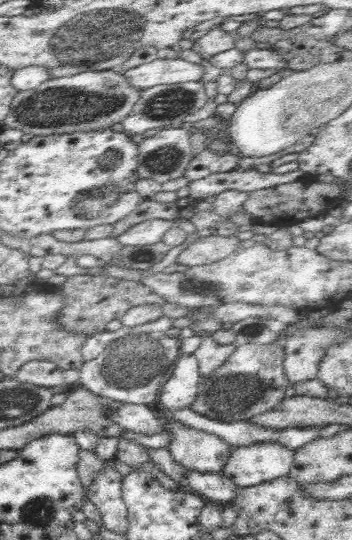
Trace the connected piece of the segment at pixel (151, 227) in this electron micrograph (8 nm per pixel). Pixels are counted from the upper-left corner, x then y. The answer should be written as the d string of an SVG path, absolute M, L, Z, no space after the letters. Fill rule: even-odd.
M151 219L137 226L130 231L123 232L115 239L125 246L150 246L156 244L168 230L172 230L174 222L161 219Z

